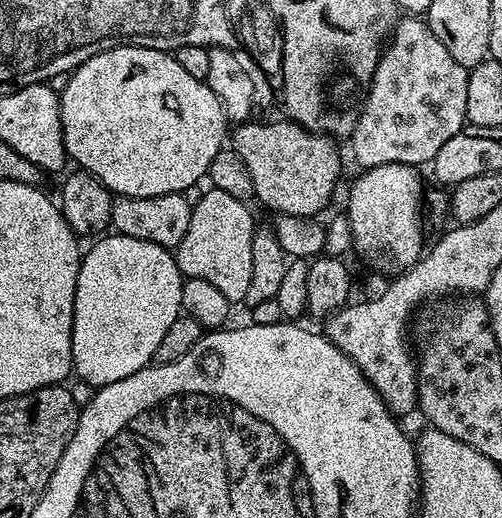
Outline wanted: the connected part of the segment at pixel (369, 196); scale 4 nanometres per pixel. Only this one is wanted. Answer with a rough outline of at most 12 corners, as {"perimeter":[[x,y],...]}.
{"perimeter":[[420,169],[360,171],[345,215],[353,252],[386,278],[419,260]]}

